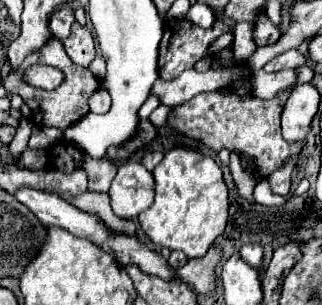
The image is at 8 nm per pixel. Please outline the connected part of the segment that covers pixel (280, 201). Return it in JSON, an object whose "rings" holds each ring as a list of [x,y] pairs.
{"rings":[[[267,184],[256,185],[253,191],[253,197],[255,198],[256,203],[265,206],[283,206],[287,203],[287,196],[275,195]]]}

